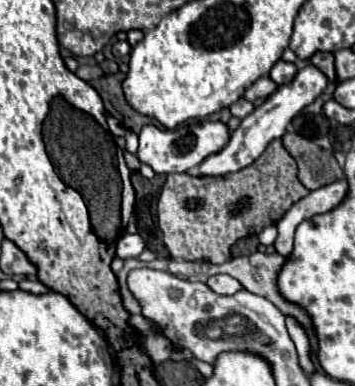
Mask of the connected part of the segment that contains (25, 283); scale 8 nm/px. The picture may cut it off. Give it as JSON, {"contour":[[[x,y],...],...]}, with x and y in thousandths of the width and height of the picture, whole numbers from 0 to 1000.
{"contour":[[[68,718],[62,728],[56,728],[56,749],[68,749],[68,754],[85,754],[85,759],[96,759],[96,764],[113,764],[113,759],[135,759],[135,749],[107,728],[107,723],[96,723],[96,718]]]}

